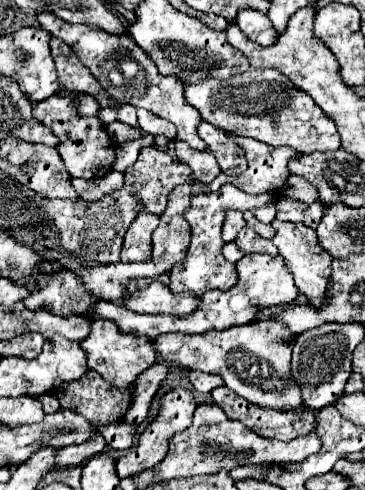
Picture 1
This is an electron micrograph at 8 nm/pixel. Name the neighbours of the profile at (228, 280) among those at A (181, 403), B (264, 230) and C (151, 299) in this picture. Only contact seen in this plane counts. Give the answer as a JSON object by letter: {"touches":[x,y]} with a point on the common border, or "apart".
{"A":"apart","B":{"touches":[256,217]},"C":{"touches":[183,292]}}

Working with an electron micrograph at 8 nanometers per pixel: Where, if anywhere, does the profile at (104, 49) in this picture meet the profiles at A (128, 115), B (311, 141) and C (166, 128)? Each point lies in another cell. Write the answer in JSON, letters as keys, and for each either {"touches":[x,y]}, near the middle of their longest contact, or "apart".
{"A":{"touches":[128,104]},"B":{"touches":[189,103]},"C":{"touches":[162,118]}}

